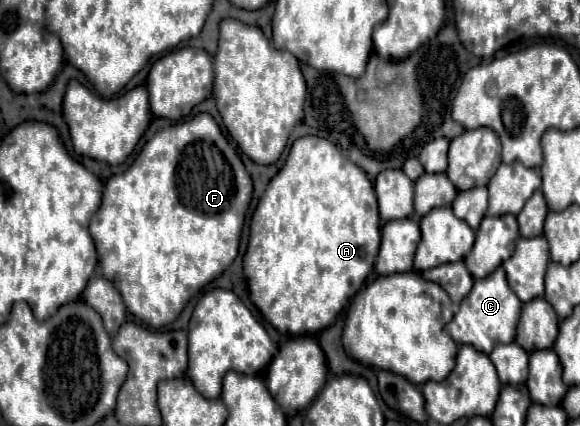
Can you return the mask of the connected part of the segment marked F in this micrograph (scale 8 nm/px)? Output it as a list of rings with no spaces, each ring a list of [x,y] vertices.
[[[210,113],[160,129],[128,171],[106,181],[101,205],[90,221],[102,275],[116,283],[126,309],[146,325],[162,327],[172,323],[184,305],[234,261],[250,197],[252,179]]]

